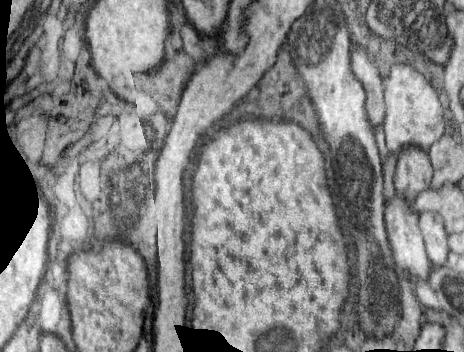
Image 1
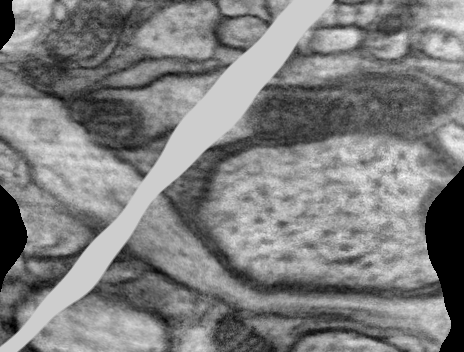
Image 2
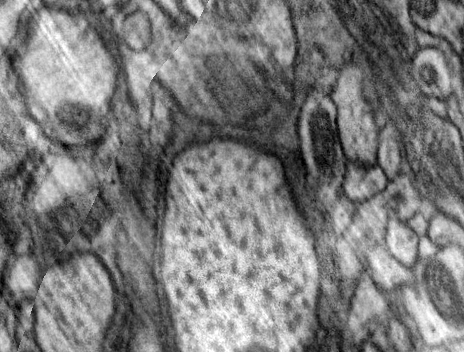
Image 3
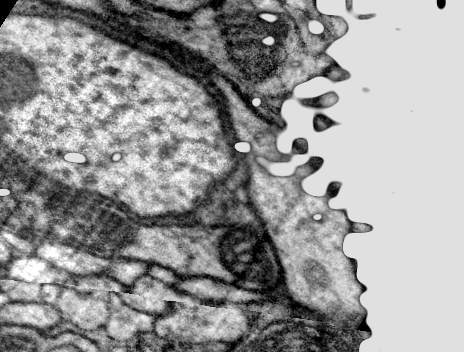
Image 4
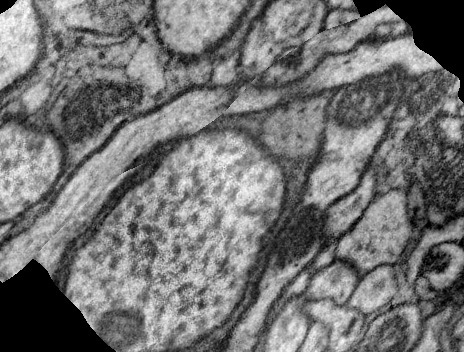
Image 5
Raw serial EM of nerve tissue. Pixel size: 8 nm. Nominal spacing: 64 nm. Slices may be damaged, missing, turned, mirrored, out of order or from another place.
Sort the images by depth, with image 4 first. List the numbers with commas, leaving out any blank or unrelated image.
4, 2, 1, 5, 3

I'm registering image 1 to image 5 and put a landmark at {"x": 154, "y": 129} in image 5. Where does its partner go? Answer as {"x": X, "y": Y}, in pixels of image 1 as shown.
{"x": 182, "y": 146}

